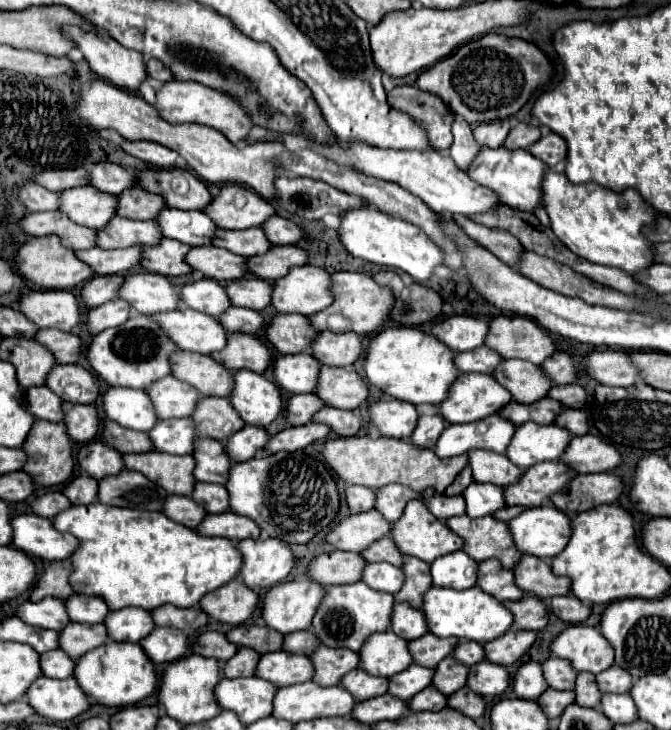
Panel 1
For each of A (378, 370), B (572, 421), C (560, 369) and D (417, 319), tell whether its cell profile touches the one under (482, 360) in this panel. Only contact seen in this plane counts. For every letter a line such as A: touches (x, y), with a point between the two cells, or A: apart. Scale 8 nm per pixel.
A: touches (455, 365)
B: apart
C: apart
D: apart

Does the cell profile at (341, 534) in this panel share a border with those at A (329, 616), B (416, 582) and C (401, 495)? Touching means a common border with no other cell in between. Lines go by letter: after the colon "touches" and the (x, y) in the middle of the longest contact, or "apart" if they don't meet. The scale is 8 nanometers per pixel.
A: apart
B: apart
C: touches (383, 515)

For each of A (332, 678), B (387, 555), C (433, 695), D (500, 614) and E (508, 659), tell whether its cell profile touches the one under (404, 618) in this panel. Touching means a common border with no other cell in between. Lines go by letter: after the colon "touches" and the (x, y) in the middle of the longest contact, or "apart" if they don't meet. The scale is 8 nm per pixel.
A: apart
B: apart
C: apart
D: touches (425, 618)
E: apart

